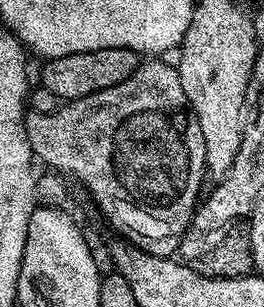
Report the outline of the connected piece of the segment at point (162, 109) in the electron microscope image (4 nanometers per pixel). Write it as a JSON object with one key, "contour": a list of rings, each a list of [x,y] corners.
{"contour":[[[149,59],[146,61],[149,62],[146,65],[145,62],[138,64],[136,71],[131,75],[127,75],[127,79],[123,79],[123,83],[115,83],[115,87],[107,87],[86,97],[58,104],[57,109],[50,113],[26,112],[25,130],[27,131],[27,143],[31,143],[33,148],[34,158],[40,164],[41,161],[45,164],[42,166],[48,167],[66,178],[72,179],[74,177],[93,196],[93,201],[101,208],[102,215],[121,232],[118,234],[122,238],[133,243],[140,243],[149,251],[169,251],[172,245],[174,248],[174,239],[179,239],[185,234],[185,229],[189,226],[189,221],[193,217],[193,211],[202,196],[201,180],[207,177],[205,144],[203,143],[203,133],[199,131],[199,123],[193,118],[193,110],[189,108],[189,100],[183,91],[183,83],[179,79],[176,68],[170,62],[168,65],[165,59]]]}

